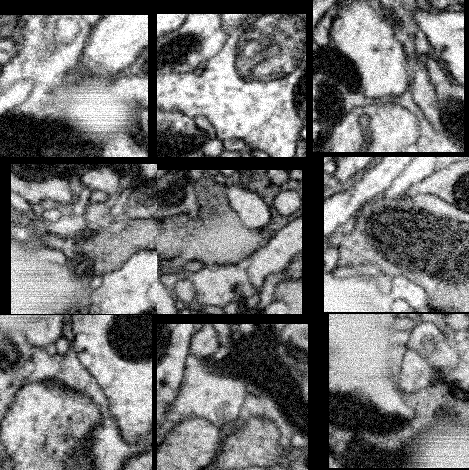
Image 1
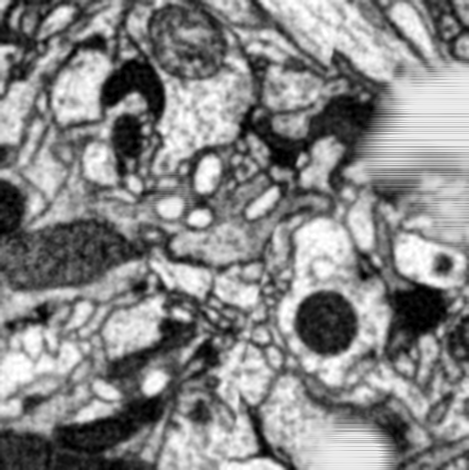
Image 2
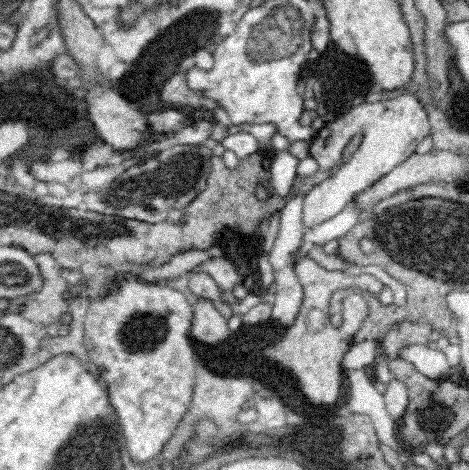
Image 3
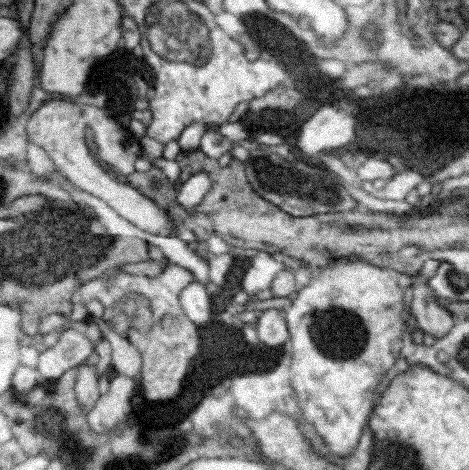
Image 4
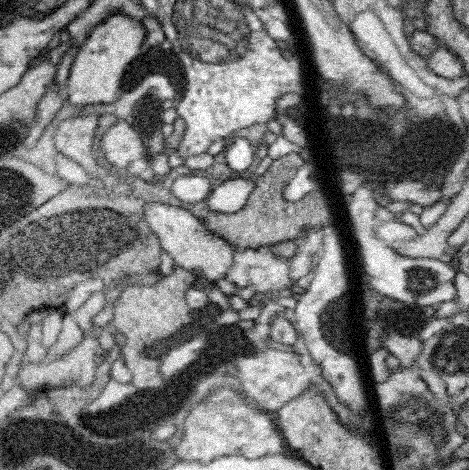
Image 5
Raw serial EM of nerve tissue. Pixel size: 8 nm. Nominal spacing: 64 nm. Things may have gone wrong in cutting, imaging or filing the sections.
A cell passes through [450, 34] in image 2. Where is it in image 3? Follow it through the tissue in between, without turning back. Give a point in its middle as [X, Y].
[2, 36]

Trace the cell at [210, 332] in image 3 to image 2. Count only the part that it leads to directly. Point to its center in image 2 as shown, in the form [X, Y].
[261, 336]

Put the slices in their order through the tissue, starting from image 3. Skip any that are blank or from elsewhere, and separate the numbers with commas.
3, 4, 1, 5, 2

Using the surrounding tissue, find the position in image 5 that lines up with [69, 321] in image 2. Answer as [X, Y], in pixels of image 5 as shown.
[88, 307]

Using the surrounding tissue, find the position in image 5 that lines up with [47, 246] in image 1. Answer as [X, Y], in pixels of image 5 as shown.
[413, 244]

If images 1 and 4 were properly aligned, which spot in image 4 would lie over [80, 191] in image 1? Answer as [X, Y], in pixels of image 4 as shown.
[385, 182]

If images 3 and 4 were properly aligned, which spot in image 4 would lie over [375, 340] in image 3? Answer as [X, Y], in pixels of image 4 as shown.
[107, 342]

